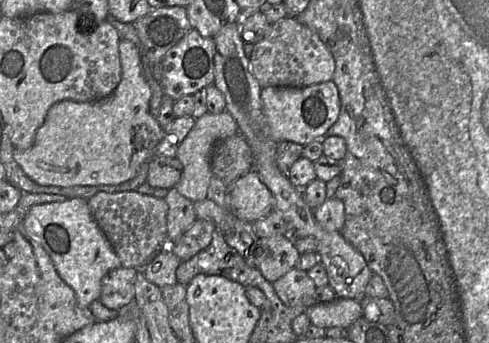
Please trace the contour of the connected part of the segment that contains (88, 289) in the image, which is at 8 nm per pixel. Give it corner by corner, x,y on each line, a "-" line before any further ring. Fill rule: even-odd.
68,198
65,201
35,205
23,217
27,234
42,245
59,276
73,289
78,303
83,307
100,300
103,277
122,266
111,243
93,218
87,200

